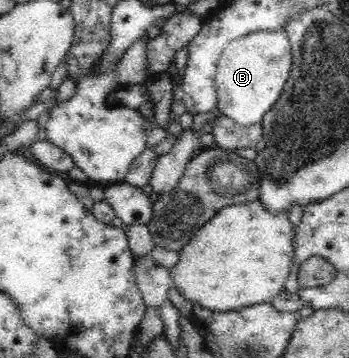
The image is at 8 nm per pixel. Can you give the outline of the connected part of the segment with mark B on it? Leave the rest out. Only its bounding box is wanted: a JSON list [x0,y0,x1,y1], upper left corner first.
[216,31,292,126]

